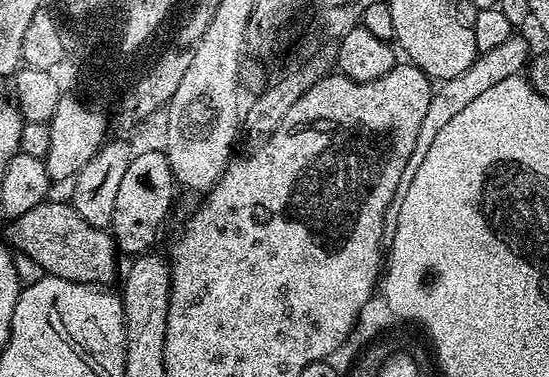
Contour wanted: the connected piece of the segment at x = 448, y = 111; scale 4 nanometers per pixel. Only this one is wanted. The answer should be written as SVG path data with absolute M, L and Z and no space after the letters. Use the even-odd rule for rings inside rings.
M514 33L498 48L480 52L476 61L466 71L459 73L459 77L444 80L434 90L431 105L427 105L427 113L423 116L423 122L419 124L419 137L415 137L415 149L411 149L411 161L407 161L406 167L403 168L403 177L397 186L398 192L403 193L409 188L409 182L415 177L419 165L423 165L423 157L427 157L427 149L431 149L431 141L435 141L439 129L443 129L443 125L447 125L447 121L451 121L455 113L471 105L471 101L475 101L475 97L481 96L485 90L499 85L499 81L504 81L507 77L521 75L526 70L530 59L528 41L521 36L521 33Z

